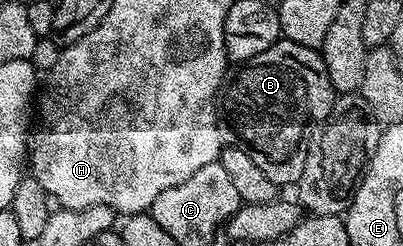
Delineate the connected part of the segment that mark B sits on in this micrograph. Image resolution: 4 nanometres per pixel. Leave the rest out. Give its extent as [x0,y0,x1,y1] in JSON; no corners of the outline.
[218,38,338,185]

